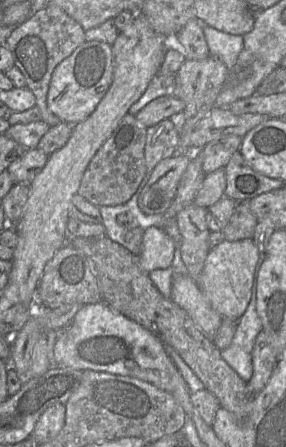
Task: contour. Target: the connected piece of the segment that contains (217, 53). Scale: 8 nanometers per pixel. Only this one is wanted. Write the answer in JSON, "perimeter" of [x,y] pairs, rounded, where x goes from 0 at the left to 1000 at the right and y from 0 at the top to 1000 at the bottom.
{"perimeter":[[[703,54],[738,125],[773,134],[808,157],[853,107],[853,78],[808,76]]]}

